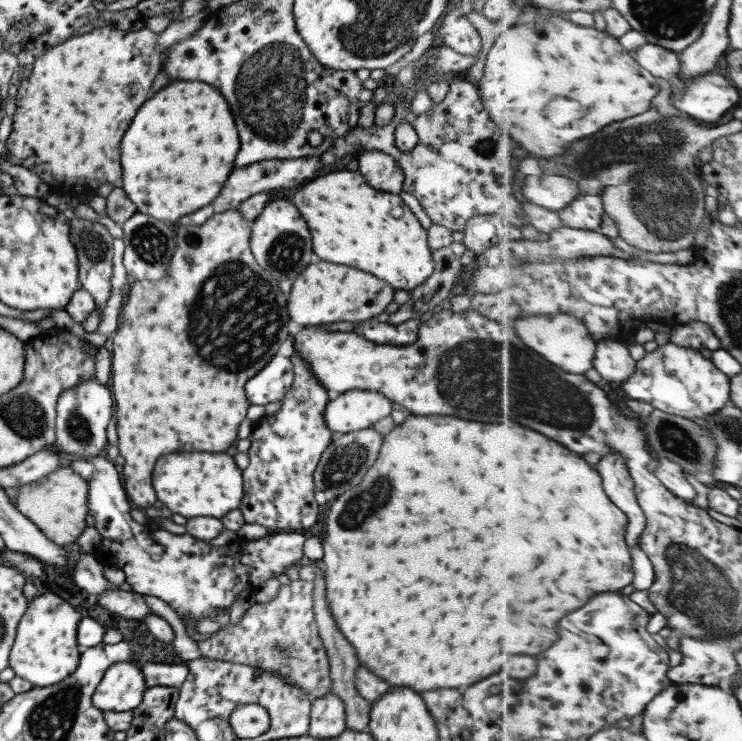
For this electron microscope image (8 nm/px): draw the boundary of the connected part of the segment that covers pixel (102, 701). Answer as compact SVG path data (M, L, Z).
M117 662L105 670L91 695L92 705L102 712L125 712L135 708L145 692L143 674L132 662Z

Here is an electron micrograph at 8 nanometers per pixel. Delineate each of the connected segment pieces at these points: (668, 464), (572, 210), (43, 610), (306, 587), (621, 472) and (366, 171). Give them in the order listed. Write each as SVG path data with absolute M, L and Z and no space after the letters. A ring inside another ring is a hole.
M658 457L656 475L669 487L677 496L684 498L691 503L697 498L695 487L687 480L684 468L669 460L667 457Z
M581 194L558 213L565 227L601 232L601 220L606 210L601 195Z
M51 591L39 594L29 601L18 621L8 655L8 667L15 676L27 680L33 687L46 687L57 684L72 674L78 666L80 654L76 643L79 617L77 610Z
M296 579L287 585L280 585L277 593L265 604L253 604L239 619L237 625L226 625L210 634L210 638L195 642L201 651L201 658L224 661L246 666L250 673L255 671L277 674L282 681L299 687L310 700L332 692L329 678L329 659L319 639L317 623L313 621L313 592L311 581Z
M619 452L609 453L603 457L603 464L599 464L601 476L605 478L605 492L621 510L625 510L629 519L629 546L635 546L639 542L639 536L643 534L647 520L644 510L637 504L635 498L635 481L626 463L626 458Z
M379 150L361 151L355 156L359 164L357 170L369 186L391 194L401 192L404 177L393 157Z

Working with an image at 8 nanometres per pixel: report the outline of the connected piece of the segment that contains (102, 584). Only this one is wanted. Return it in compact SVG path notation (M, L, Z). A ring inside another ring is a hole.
M80 553L80 555L77 556L77 560L73 562L71 578L81 590L85 590L87 594L95 596L103 594L103 591L109 587L112 589L120 589L121 591L130 590L127 582L123 582L118 587L109 583L105 577L103 577L102 567L103 562L100 561L96 553L91 555Z

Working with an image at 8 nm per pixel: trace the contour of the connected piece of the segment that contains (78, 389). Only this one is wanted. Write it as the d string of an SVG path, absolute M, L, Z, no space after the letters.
M94 378L88 381L79 381L75 388L63 390L57 397L54 418L54 443L57 444L59 452L69 459L93 458L105 456L107 441L105 428L111 420L110 390L107 385L101 385Z

